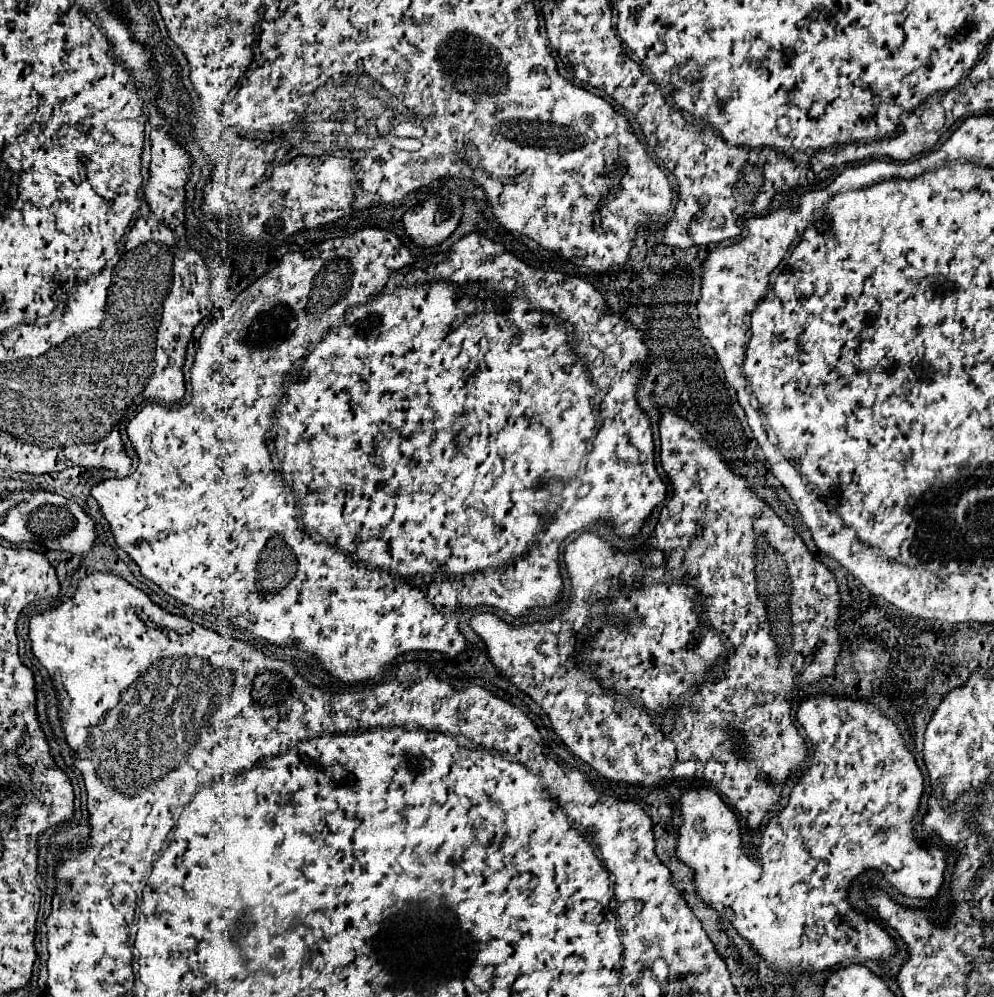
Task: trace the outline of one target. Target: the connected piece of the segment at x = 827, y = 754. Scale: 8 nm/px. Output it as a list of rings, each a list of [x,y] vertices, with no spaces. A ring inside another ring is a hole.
[[[813,695],[813,697],[807,697],[807,699],[801,701],[801,705],[799,705],[797,710],[797,720],[813,744],[812,753],[810,756],[807,756],[805,763],[801,765],[801,773],[798,776],[797,785],[791,791],[787,807],[767,823],[767,827],[763,831],[763,839],[759,843],[759,849],[755,847],[755,857],[751,855],[751,851],[743,853],[741,835],[739,835],[739,823],[735,819],[735,813],[711,789],[687,789],[683,793],[683,799],[681,799],[683,825],[679,829],[677,857],[695,871],[693,879],[695,879],[695,887],[697,887],[699,895],[707,903],[711,903],[713,909],[717,909],[719,913],[727,913],[728,920],[739,931],[739,935],[745,937],[753,945],[753,949],[769,965],[773,965],[777,969],[791,971],[793,975],[801,975],[801,973],[815,973],[815,971],[823,971],[823,969],[835,967],[837,963],[841,963],[845,959],[887,959],[887,957],[891,957],[891,955],[897,953],[893,939],[877,923],[867,921],[867,917],[863,913],[857,913],[857,911],[851,909],[851,905],[847,905],[847,901],[845,901],[845,889],[865,869],[877,869],[877,871],[881,871],[885,875],[885,879],[889,881],[891,887],[899,889],[901,893],[905,893],[909,897],[933,899],[937,895],[937,891],[939,891],[939,887],[943,883],[945,851],[935,849],[935,857],[933,857],[933,853],[929,853],[927,849],[923,849],[921,845],[917,845],[915,833],[911,829],[911,817],[917,813],[919,797],[923,795],[923,775],[921,775],[921,771],[919,771],[913,755],[909,753],[909,749],[903,745],[899,729],[879,709],[875,709],[873,705],[867,705],[867,703],[861,703],[861,701],[831,699],[831,697],[825,697],[825,695]]]

